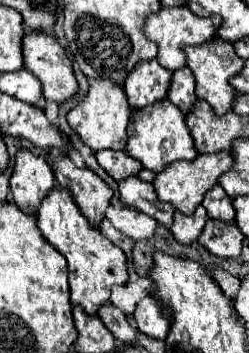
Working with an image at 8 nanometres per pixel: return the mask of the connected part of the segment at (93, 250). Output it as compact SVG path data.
M59 186L41 202L37 212L37 224L43 238L67 258L69 264L69 288L71 304L83 308L85 314L97 316L101 306L111 304L111 288L115 284L127 284L127 258L119 246L101 234L91 222L77 210L71 194Z

